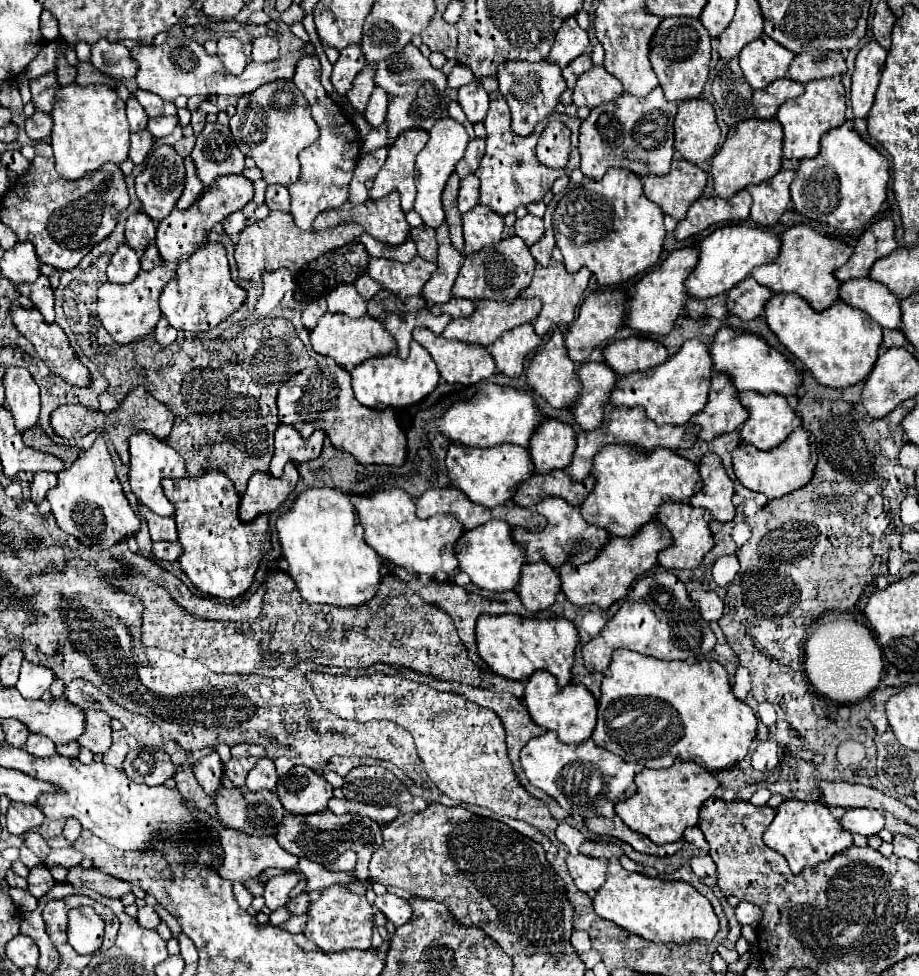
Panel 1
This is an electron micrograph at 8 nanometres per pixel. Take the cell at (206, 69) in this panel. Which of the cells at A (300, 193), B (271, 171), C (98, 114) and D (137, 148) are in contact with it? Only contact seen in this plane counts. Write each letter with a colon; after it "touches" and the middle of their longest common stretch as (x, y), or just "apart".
A: touches (297, 62)
B: touches (265, 83)
C: apart
D: apart

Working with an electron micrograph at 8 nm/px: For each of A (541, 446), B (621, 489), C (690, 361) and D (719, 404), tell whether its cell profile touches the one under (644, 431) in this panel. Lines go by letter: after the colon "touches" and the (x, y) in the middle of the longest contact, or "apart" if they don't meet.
A: touches (573, 451)
B: touches (630, 444)
C: touches (647, 416)
D: touches (697, 432)

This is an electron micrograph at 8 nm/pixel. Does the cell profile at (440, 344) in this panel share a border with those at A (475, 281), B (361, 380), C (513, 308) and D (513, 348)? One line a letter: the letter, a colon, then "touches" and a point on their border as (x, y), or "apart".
A: apart
B: touches (429, 355)
C: touches (464, 341)
D: touches (493, 358)

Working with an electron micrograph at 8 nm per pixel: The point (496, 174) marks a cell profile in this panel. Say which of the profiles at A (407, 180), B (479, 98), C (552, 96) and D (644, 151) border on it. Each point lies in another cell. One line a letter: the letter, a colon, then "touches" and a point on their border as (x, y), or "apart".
A: apart
B: touches (487, 108)
C: touches (510, 118)
D: touches (577, 145)

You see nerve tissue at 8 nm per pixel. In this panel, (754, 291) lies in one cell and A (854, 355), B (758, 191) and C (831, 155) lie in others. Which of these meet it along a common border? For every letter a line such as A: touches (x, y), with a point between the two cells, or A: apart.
A: touches (766, 303)
B: apart
C: apart

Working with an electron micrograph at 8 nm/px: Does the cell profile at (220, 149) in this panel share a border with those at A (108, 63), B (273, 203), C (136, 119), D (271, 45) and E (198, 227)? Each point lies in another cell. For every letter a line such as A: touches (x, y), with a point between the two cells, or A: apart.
A: apart
B: apart
C: apart
D: apart
E: touches (223, 175)

